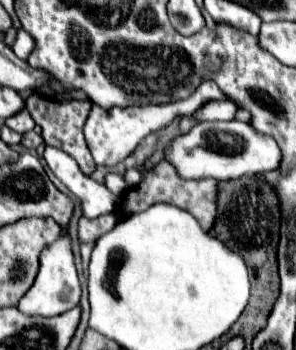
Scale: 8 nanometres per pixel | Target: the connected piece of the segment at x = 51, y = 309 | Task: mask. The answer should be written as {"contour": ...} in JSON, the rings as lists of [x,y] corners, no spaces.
{"contour":[[[62,236],[60,240],[56,240],[54,244],[50,244],[42,250],[38,276],[36,276],[32,288],[20,298],[18,310],[22,310],[22,314],[30,314],[30,316],[52,318],[52,316],[64,314],[66,310],[78,306],[78,300],[80,300],[80,282],[78,282],[74,258],[72,258],[70,238]]]}

